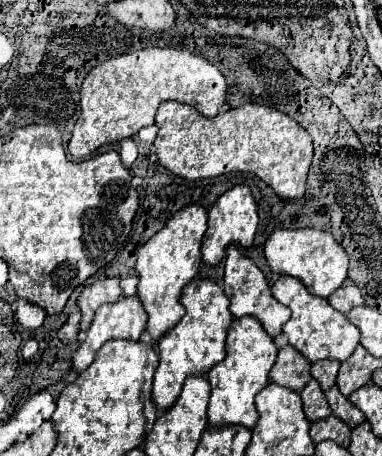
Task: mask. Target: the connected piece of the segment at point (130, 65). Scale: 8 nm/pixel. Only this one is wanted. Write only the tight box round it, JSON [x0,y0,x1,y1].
[69,48,227,158]

